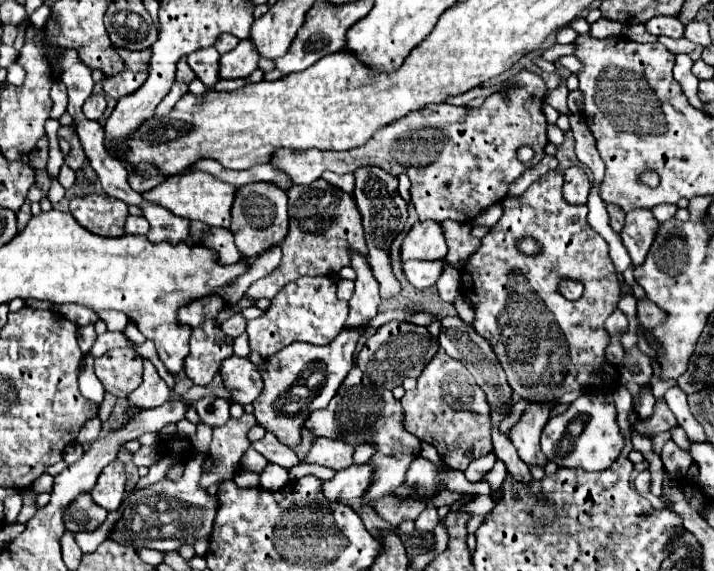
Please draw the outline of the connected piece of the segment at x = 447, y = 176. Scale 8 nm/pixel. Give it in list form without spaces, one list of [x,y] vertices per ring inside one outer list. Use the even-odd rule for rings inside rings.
[[[521,71],[511,81],[519,83],[517,91],[495,93],[479,109],[463,111],[447,103],[429,105],[389,127],[381,127],[361,147],[349,151],[277,151],[271,165],[281,167],[295,185],[309,185],[323,171],[355,173],[357,167],[373,163],[373,167],[387,169],[395,177],[407,173],[411,181],[411,203],[417,209],[419,221],[453,219],[469,223],[489,205],[501,203],[509,195],[509,185],[545,155],[547,121],[541,105],[547,87],[541,77],[527,71]],[[525,145],[535,151],[531,163],[517,159],[517,149]]]

